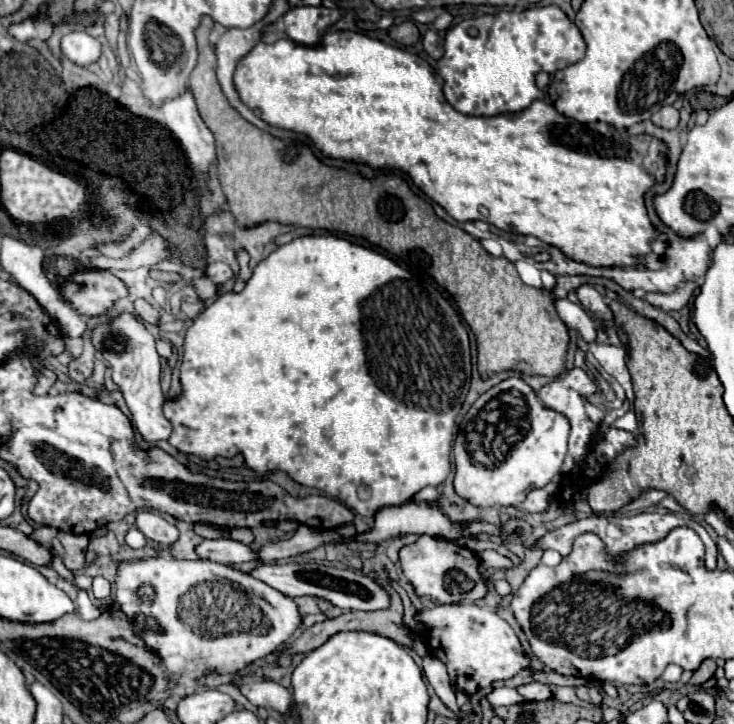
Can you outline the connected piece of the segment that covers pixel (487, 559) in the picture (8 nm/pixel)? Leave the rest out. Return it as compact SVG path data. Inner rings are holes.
M482 551L482 553L478 553L478 559L486 567L494 567L494 569L510 569L512 567L512 561L508 557L502 557L496 551Z

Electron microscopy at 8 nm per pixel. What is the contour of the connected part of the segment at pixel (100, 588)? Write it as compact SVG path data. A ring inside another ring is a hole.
M94 577L92 593L94 593L96 599L106 599L106 597L110 597L110 583L108 583L104 577Z

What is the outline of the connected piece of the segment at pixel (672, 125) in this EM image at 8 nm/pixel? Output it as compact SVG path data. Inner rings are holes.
M664 105L658 113L654 113L652 123L662 127L662 129L676 129L678 127L678 119L680 119L678 109L674 109L670 105Z

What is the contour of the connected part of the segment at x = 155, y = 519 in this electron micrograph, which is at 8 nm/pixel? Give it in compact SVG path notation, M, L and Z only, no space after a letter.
M142 511L136 517L138 529L146 535L146 539L156 541L160 545L172 545L178 539L178 529L176 525L168 523L162 515L152 513L152 511Z

